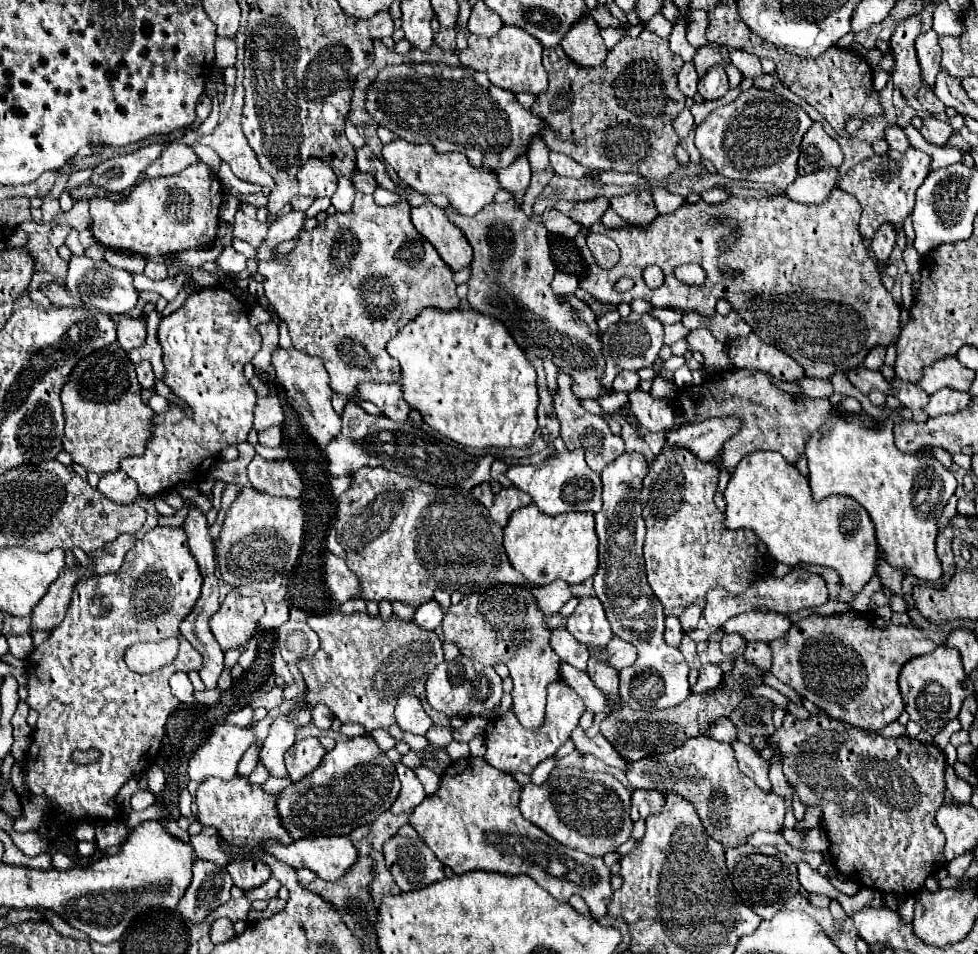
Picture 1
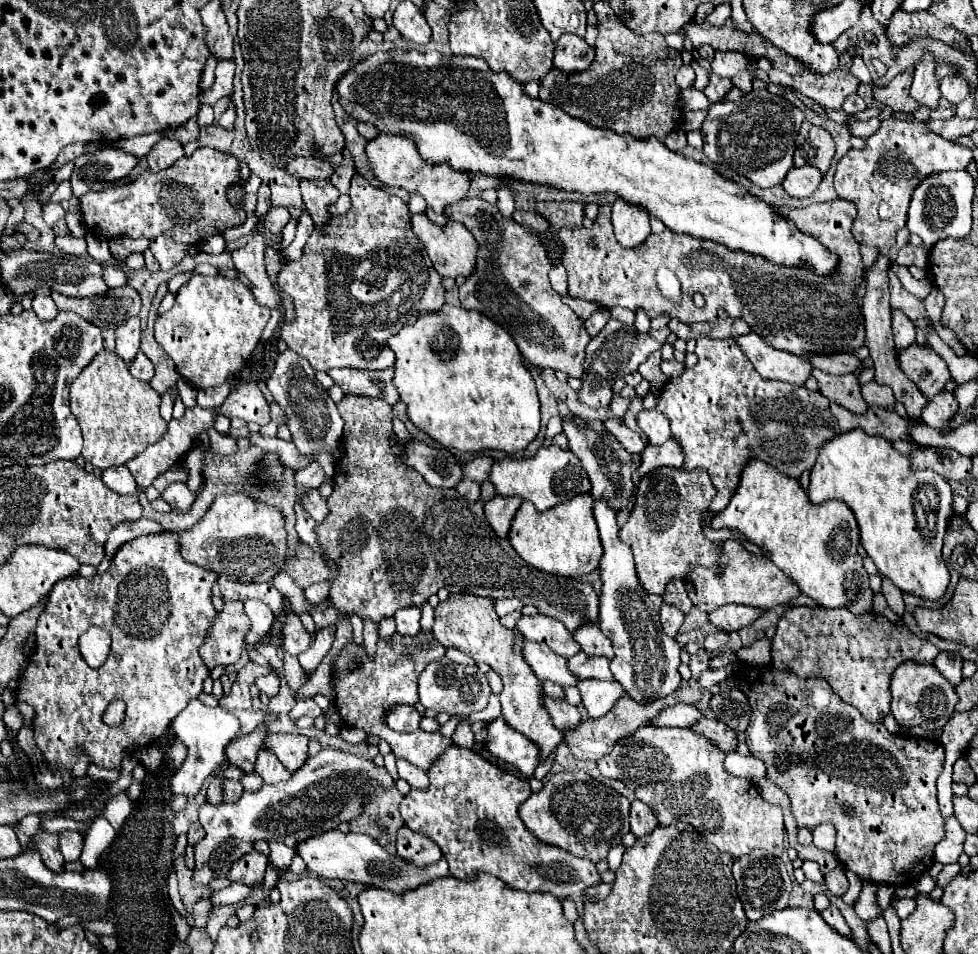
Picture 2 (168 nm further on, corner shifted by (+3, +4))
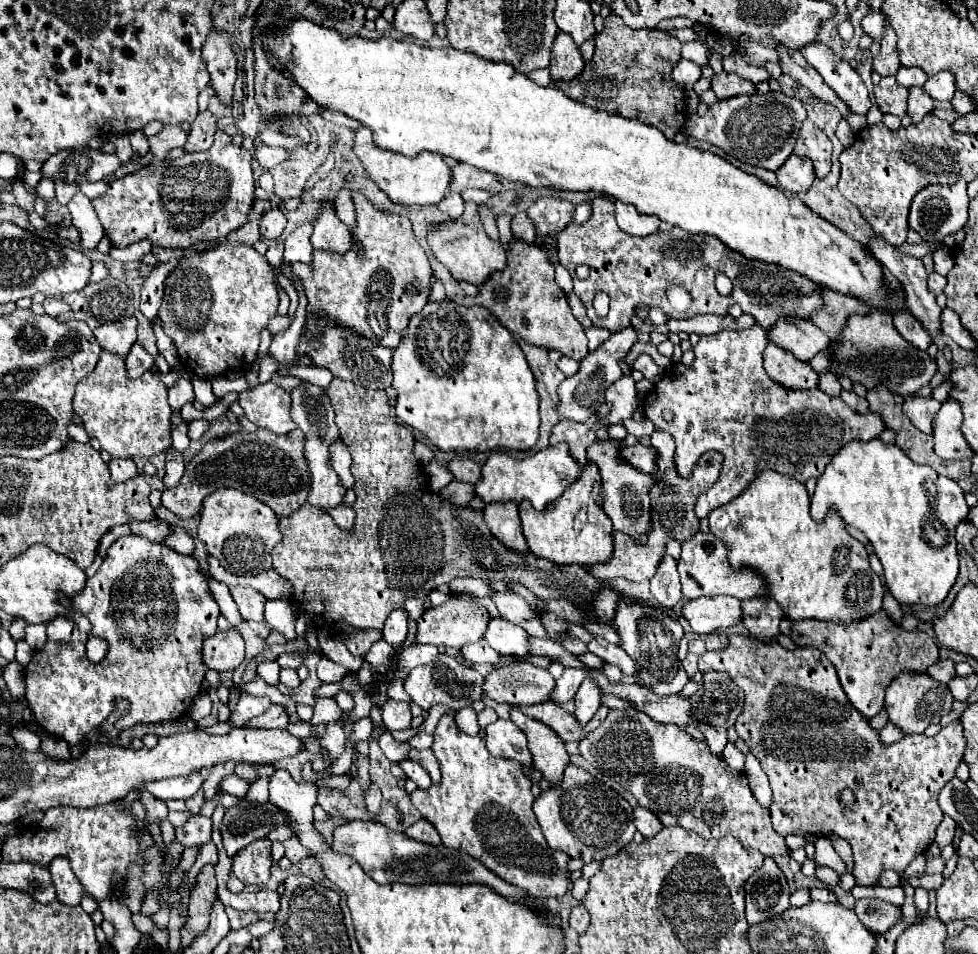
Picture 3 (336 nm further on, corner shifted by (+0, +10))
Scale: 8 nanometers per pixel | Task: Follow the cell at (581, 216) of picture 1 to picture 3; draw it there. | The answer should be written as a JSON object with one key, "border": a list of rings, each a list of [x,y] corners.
{"border":[[[541,197],[539,201],[531,203],[527,209],[527,217],[535,223],[537,235],[555,235],[561,229],[565,229],[573,219],[573,205],[563,199],[553,197]]]}

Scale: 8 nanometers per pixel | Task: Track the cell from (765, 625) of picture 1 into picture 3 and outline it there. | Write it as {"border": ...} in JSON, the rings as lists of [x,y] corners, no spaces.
{"border":[[[703,597],[687,601],[681,609],[697,635],[711,635],[741,621],[741,601],[735,597]]]}

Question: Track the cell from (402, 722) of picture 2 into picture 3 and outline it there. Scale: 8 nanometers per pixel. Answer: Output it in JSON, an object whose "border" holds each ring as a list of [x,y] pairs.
{"border":[[[385,701],[381,705],[381,713],[383,713],[383,725],[389,731],[399,731],[399,729],[407,729],[411,727],[411,711],[409,711],[409,703],[405,701]]]}

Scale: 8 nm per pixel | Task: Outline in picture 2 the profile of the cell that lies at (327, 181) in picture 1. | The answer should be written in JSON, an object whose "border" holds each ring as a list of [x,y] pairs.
{"border":[[[300,181],[300,191],[304,197],[306,211],[312,215],[316,227],[322,227],[330,215],[328,215],[328,205],[338,199],[338,189],[330,185],[330,181]]]}

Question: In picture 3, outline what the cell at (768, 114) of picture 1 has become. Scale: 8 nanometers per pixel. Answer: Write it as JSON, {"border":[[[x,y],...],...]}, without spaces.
{"border":[[[783,93],[739,95],[727,101],[717,101],[705,115],[689,115],[685,133],[723,149],[727,155],[733,155],[743,163],[775,171],[793,153],[793,145],[805,117],[805,109],[795,97],[787,97]]]}

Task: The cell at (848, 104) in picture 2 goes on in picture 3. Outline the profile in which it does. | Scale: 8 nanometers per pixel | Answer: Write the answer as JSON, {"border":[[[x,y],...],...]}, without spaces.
{"border":[[[813,43],[801,49],[803,57],[821,73],[825,83],[835,91],[835,95],[857,115],[867,115],[871,101],[869,93],[859,77],[859,73],[847,63],[841,61],[829,47]]]}

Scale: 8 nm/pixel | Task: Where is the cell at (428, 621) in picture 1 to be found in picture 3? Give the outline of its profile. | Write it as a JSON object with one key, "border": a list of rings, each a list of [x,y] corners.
{"border":[[[395,609],[383,627],[383,639],[393,645],[399,647],[403,643],[403,639],[407,637],[407,613],[403,609]]]}

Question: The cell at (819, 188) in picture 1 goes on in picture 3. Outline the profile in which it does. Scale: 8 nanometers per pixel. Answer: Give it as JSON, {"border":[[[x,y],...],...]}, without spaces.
{"border":[[[791,155],[775,171],[775,175],[777,175],[779,187],[783,187],[791,193],[805,193],[811,187],[811,183],[815,181],[811,161],[807,161],[807,157],[797,157],[797,155]]]}

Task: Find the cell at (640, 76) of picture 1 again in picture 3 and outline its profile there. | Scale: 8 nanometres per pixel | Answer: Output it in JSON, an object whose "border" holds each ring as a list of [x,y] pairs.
{"border":[[[609,15],[605,29],[595,37],[595,55],[585,65],[583,73],[573,81],[563,81],[557,87],[575,101],[583,101],[599,111],[619,113],[627,119],[639,119],[645,125],[657,127],[667,139],[673,139],[687,121],[683,105],[683,89],[671,81],[671,69],[681,59],[681,43],[659,29],[635,31],[621,17]]]}

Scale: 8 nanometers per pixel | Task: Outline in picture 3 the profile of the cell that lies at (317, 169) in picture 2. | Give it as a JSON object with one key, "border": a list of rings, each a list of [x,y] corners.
{"border":[[[257,145],[255,147],[257,165],[267,167],[267,169],[283,163],[287,157],[289,157],[289,153],[285,149],[281,149],[281,147],[267,147],[267,145]]]}

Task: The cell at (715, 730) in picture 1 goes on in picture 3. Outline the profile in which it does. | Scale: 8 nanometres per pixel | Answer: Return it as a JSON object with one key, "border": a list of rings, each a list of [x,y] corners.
{"border":[[[603,695],[601,699],[603,699],[601,705],[603,705],[603,707],[609,707],[609,709],[627,709],[627,707],[631,707],[625,699],[619,699],[619,697],[615,697],[615,695]]]}

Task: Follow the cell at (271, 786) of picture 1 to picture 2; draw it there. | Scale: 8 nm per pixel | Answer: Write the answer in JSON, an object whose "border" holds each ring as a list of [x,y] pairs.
{"border":[[[252,771],[252,773],[244,775],[244,777],[240,779],[240,783],[244,785],[244,789],[246,789],[246,791],[258,791],[258,789],[262,787],[262,783],[264,783],[264,781],[260,779],[260,775],[256,775],[256,773]]]}

